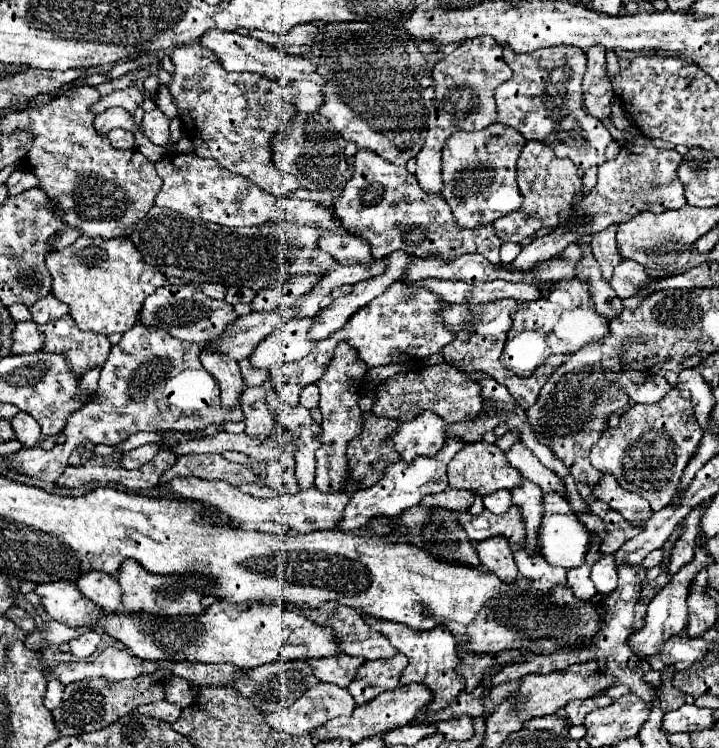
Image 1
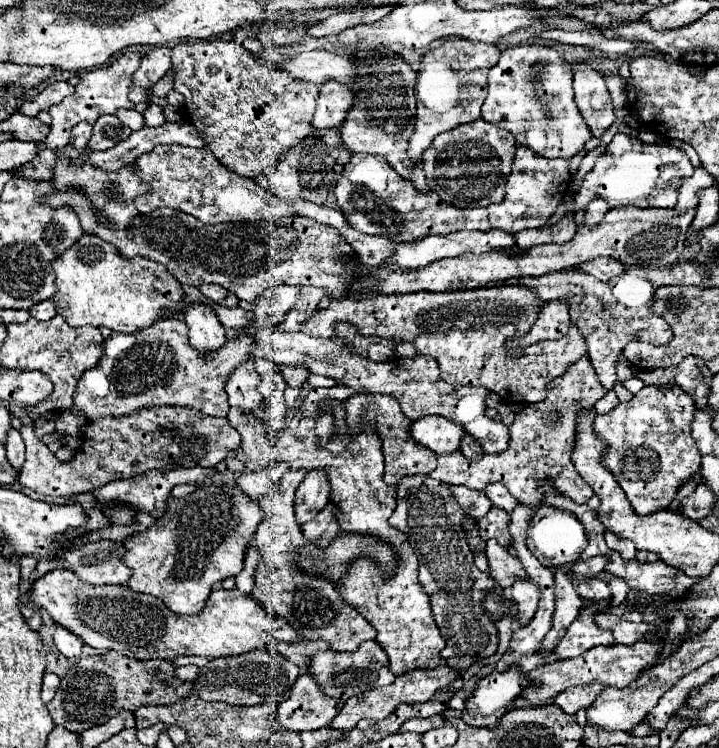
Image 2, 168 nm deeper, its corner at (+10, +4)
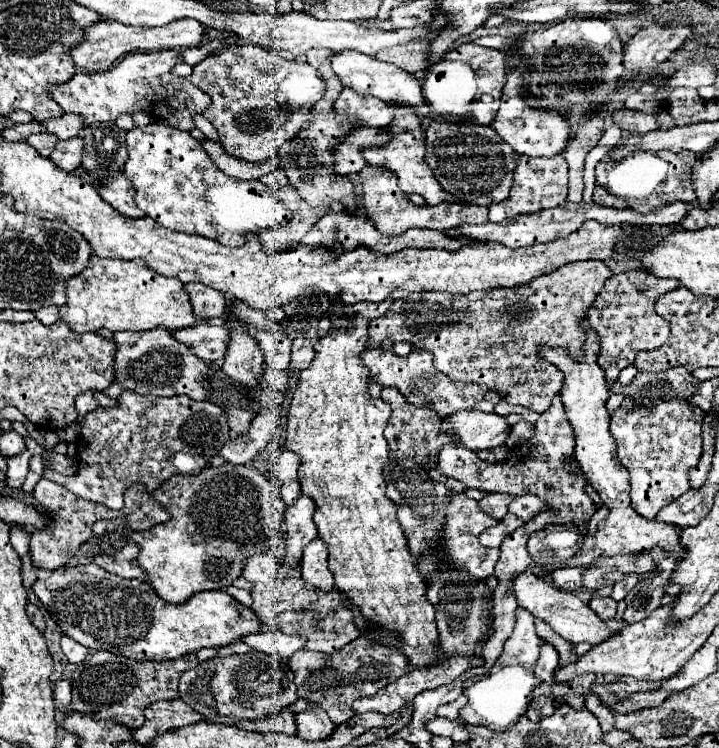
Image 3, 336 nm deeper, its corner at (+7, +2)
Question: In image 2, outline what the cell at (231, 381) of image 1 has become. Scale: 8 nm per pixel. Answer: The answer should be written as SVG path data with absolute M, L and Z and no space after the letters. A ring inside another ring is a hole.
M190 305L184 321L190 329L190 345L200 353L216 351L226 343L224 327L218 317L214 317L214 309L206 309L206 305Z

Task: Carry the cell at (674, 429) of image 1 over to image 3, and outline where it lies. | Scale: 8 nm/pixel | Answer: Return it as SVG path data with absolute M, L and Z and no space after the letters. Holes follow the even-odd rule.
M671 399L663 401L653 407L633 405L631 411L619 407L611 415L611 435L617 441L617 455L621 465L629 471L629 485L631 485L631 507L645 519L655 519L657 513L681 497L685 491L691 489L689 471L697 467L701 459L701 421L703 411L691 407L685 399Z

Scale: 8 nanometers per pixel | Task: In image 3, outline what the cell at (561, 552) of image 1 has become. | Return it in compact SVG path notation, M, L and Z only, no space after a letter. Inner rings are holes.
M573 523L547 525L527 539L527 551L537 565L567 563L581 549L581 533Z

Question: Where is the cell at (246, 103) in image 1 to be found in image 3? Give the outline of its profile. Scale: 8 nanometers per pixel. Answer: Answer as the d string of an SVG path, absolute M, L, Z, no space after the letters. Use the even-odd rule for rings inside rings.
M229 45L217 53L211 53L193 67L193 73L187 79L211 97L211 105L203 111L203 117L217 129L219 141L225 149L231 155L249 161L265 161L275 157L285 143L295 139L297 133L313 121L313 107L325 93L325 81L315 67L309 63L283 59L277 53L265 51L257 45Z

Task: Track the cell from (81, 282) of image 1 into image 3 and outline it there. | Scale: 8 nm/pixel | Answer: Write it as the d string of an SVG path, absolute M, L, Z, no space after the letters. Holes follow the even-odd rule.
M91 255L89 265L65 281L67 303L61 307L61 321L75 333L97 331L101 327L109 331L149 331L157 325L183 329L195 327L193 309L185 285L175 277L165 277L147 269L141 261L115 261Z

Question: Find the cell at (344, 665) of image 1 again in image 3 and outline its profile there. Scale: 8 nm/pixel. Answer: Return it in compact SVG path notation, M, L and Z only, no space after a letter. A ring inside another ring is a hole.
M263 631L257 635L249 635L245 643L251 645L255 651L263 651L263 653L271 653L271 655L289 659L295 651L305 647L305 637L285 635L281 631Z

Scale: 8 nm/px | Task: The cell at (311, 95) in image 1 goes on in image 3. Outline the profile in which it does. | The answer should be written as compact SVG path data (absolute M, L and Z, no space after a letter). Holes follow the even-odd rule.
M347 87L337 97L333 111L337 115L357 115L363 127L387 127L393 121L393 113L387 109L387 103L371 95L357 95Z

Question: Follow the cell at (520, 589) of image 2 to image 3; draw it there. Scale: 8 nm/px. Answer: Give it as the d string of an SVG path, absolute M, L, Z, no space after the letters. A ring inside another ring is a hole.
M517 607L515 617L517 617L515 631L505 641L503 655L499 655L499 659L495 661L487 675L477 675L465 682L469 684L464 689L469 703L461 709L459 715L469 725L485 725L487 729L493 731L505 731L513 727L513 723L517 723L517 719L525 715L529 709L529 701L533 699L531 691L539 685L539 679L533 673L533 665L539 657L541 639L537 639L535 633L535 617L527 609Z

